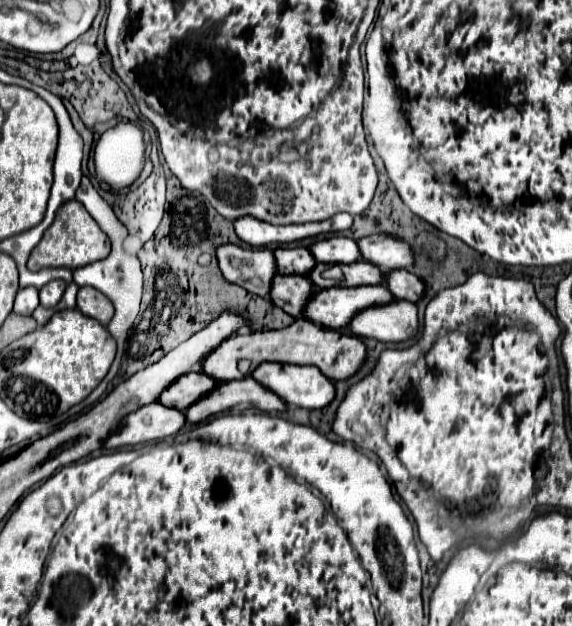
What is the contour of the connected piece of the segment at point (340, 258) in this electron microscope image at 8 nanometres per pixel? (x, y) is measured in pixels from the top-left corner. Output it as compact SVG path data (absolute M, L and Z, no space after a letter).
M332 236L310 246L310 252L318 262L324 264L352 264L362 260L356 240L348 236Z

